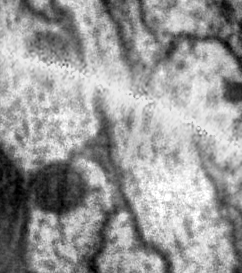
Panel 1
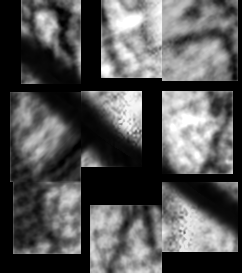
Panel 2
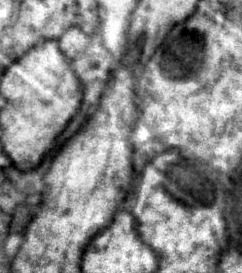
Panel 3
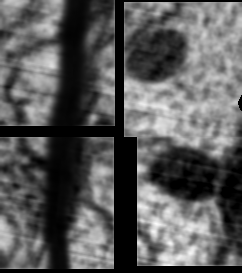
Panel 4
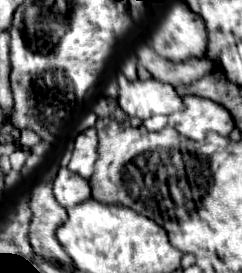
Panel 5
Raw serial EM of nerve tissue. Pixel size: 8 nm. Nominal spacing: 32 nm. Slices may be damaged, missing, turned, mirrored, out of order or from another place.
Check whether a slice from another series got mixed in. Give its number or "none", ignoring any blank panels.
5

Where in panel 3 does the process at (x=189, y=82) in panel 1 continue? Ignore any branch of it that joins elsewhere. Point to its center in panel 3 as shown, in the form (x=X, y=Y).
(x=37, y=96)

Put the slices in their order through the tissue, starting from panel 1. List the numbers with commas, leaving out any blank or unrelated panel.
1, 2, 4, 3

